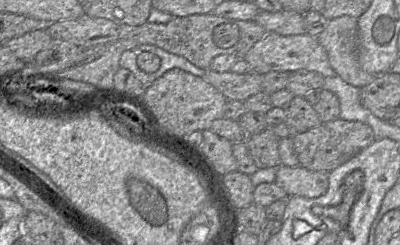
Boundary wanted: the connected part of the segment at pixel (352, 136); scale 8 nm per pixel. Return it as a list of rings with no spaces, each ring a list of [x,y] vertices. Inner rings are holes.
[[[340,118],[322,122],[306,132],[293,134],[291,137],[299,165],[316,172],[331,172],[375,141],[373,131],[368,125],[358,121],[345,121]]]

